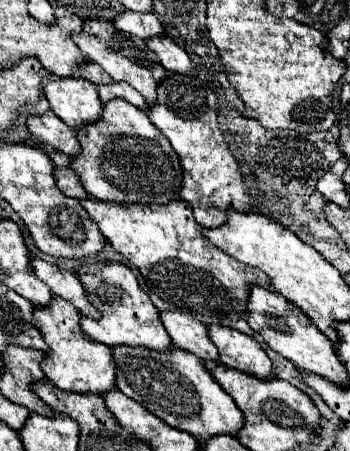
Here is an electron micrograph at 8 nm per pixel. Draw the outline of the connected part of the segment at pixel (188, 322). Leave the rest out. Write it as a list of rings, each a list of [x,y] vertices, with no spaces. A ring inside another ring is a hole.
[[[161,311],[159,317],[173,345],[197,355],[199,359],[213,359],[213,361],[219,359],[217,347],[209,341],[207,327],[203,323],[199,323],[197,319],[189,315],[177,313],[177,311]]]

